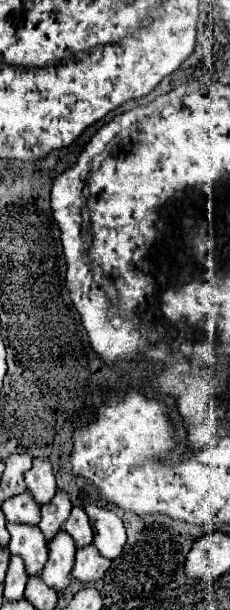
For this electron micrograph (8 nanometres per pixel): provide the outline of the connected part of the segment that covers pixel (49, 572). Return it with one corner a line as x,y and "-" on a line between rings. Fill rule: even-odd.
60,530
48,542
48,562
42,568
42,580
56,590
66,588
70,584
74,554
76,554
76,544
72,542
72,538
68,538
64,530

